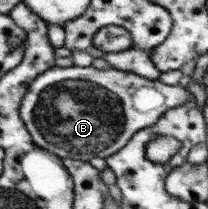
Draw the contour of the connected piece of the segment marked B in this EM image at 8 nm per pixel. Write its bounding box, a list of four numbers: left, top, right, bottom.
[18,65,192,161]

